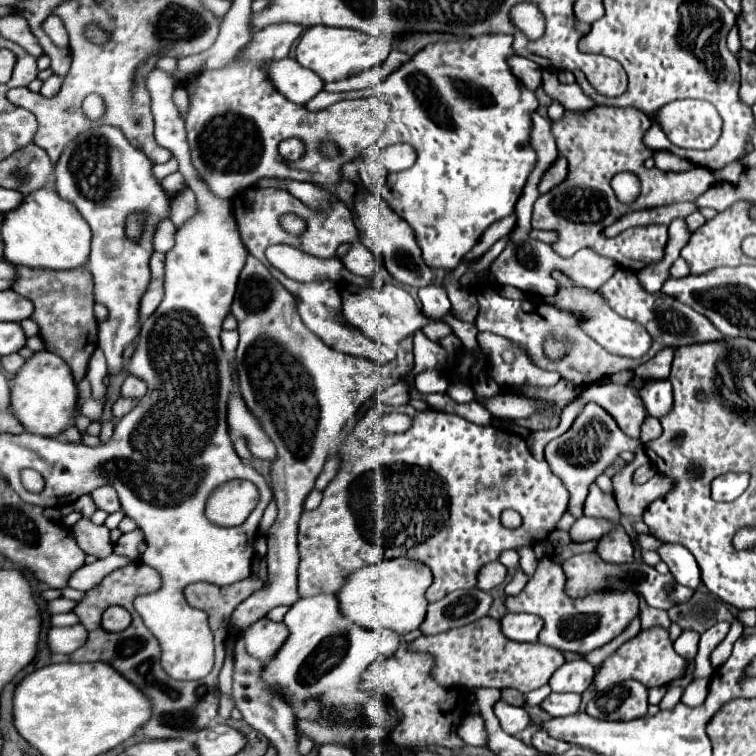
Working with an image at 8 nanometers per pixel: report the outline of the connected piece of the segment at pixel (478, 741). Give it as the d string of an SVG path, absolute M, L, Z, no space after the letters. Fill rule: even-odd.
M472 712L464 716L457 732L468 745L484 747L488 740L482 717Z

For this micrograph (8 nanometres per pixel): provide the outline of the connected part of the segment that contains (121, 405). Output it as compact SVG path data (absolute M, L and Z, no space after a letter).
M120 397L116 403L114 403L114 407L112 407L112 413L114 413L114 417L116 419L120 419L120 417L124 417L126 413L130 413L134 407L136 407L136 399L124 399L124 397Z

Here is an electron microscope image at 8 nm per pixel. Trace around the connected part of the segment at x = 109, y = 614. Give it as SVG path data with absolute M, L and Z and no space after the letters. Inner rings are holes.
M110 605L102 615L102 627L106 631L122 631L130 625L130 613L120 605Z

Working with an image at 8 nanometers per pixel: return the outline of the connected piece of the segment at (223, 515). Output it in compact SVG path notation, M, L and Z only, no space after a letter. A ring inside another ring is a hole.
M228 481L220 485L206 503L206 517L222 527L242 525L256 507L258 489L246 481Z

